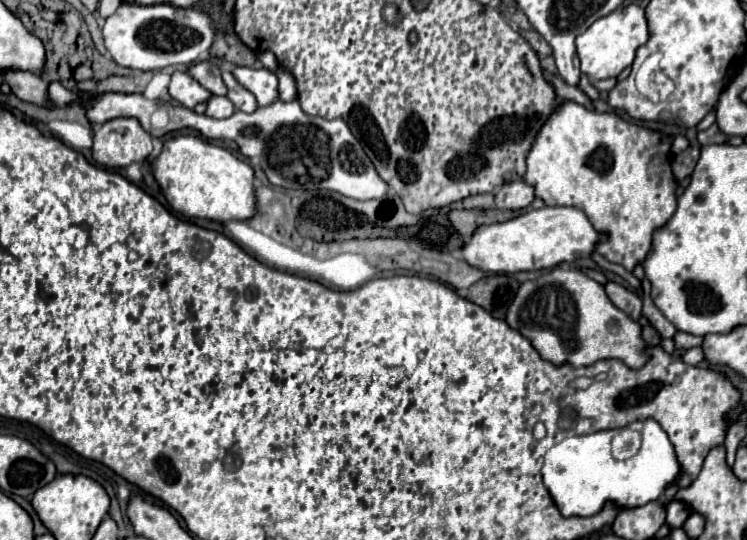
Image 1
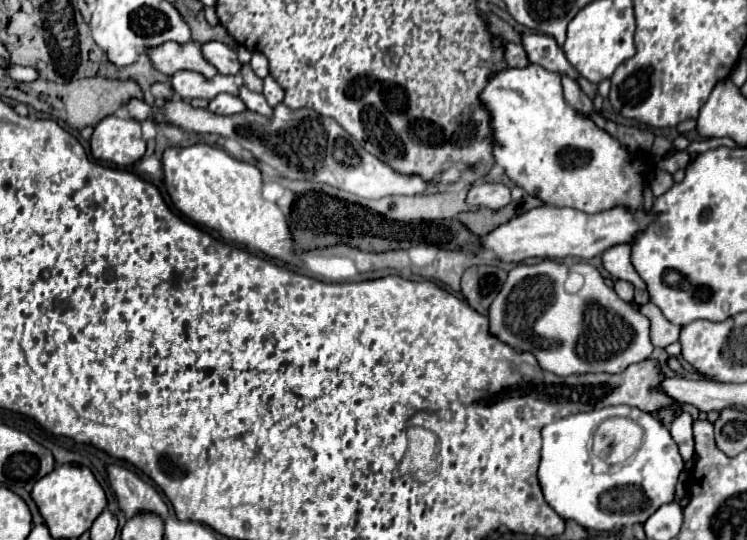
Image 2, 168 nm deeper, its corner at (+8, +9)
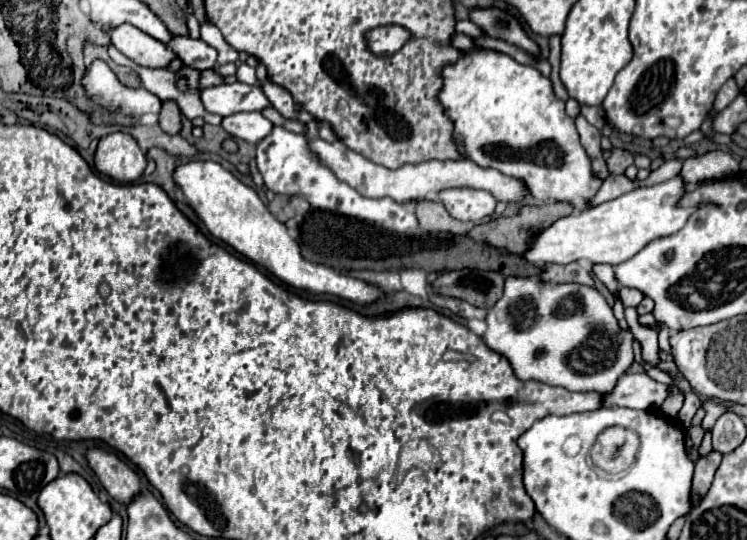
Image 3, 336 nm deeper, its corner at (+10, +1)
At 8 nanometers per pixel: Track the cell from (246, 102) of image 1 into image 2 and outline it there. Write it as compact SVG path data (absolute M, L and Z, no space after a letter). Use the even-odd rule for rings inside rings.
M240 87L240 99L246 103L246 107L262 117L272 117L272 107L268 105L266 97L262 93L252 93L248 87Z

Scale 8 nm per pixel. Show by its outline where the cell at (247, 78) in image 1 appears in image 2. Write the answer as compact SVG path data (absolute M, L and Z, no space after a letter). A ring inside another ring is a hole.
M208 41L200 45L202 57L212 63L222 75L238 75L240 73L240 61L236 57L236 51L220 41Z

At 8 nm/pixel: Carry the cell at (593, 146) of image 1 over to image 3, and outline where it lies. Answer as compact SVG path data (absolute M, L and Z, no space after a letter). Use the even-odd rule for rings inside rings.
M468 51L458 59L458 65L448 65L442 71L444 87L440 93L446 113L456 125L456 137L462 145L466 159L472 159L480 167L492 167L500 173L520 179L528 193L538 201L566 201L574 211L590 209L592 197L602 187L602 179L592 173L592 159L582 149L578 131L574 129L574 119L568 117L564 101L552 91L552 83L532 65L520 65L512 57L492 51Z

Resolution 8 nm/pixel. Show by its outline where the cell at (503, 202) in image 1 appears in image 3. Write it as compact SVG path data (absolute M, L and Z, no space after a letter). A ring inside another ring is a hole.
M448 189L438 193L438 201L442 201L448 213L460 221L480 221L492 217L496 209L496 199L490 193L476 189Z

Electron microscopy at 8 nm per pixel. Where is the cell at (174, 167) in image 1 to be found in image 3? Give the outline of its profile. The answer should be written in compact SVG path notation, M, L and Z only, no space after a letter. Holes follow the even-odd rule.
M216 161L180 163L174 169L174 181L182 189L192 211L206 225L210 235L228 243L246 259L254 261L256 265L266 267L272 275L276 275L284 283L298 287L298 289L306 289L310 293L330 293L330 295L338 295L342 299L350 299L350 301L364 303L364 305L372 303L380 295L380 289L376 289L374 285L366 285L364 281L346 277L330 267L306 261L300 255L298 243L288 235L286 225L280 223L268 211L268 207L264 205L256 189L242 183L220 163Z

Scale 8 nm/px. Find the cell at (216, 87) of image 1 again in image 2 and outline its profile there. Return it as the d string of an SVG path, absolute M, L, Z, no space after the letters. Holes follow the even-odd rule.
M166 41L164 45L154 45L152 49L146 49L146 55L150 57L152 67L164 75L174 75L182 69L198 71L204 77L214 77L218 73L216 67L202 57L196 43L180 45L176 41Z

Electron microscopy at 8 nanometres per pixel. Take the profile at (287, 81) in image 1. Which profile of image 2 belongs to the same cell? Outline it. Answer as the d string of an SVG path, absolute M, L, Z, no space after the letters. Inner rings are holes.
M270 75L264 79L264 97L268 99L268 103L270 103L272 107L280 105L282 99L284 99L284 89L282 89Z

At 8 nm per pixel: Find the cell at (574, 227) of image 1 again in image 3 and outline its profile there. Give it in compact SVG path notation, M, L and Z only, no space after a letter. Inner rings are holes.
M674 177L666 183L652 187L638 187L598 207L562 217L554 221L550 227L538 231L528 243L528 249L522 253L522 257L532 265L542 265L542 263L564 265L572 261L582 261L592 265L608 263L616 267L628 261L630 257L634 257L650 241L672 235L678 229L682 229L690 213L694 213L694 209L676 207L678 197L682 197L684 193L682 185L684 185L682 179Z

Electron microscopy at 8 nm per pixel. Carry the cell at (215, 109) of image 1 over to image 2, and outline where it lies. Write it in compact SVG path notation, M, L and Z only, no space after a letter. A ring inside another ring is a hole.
M222 93L216 99L212 99L208 109L216 115L234 115L234 113L246 113L248 111L248 107L244 105L244 101L240 101L240 97L232 97L228 93Z

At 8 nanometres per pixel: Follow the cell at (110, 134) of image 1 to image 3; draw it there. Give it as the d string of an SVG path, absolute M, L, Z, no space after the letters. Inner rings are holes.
M116 131L100 139L94 155L94 167L116 181L128 183L142 175L146 167L146 155L132 135Z

